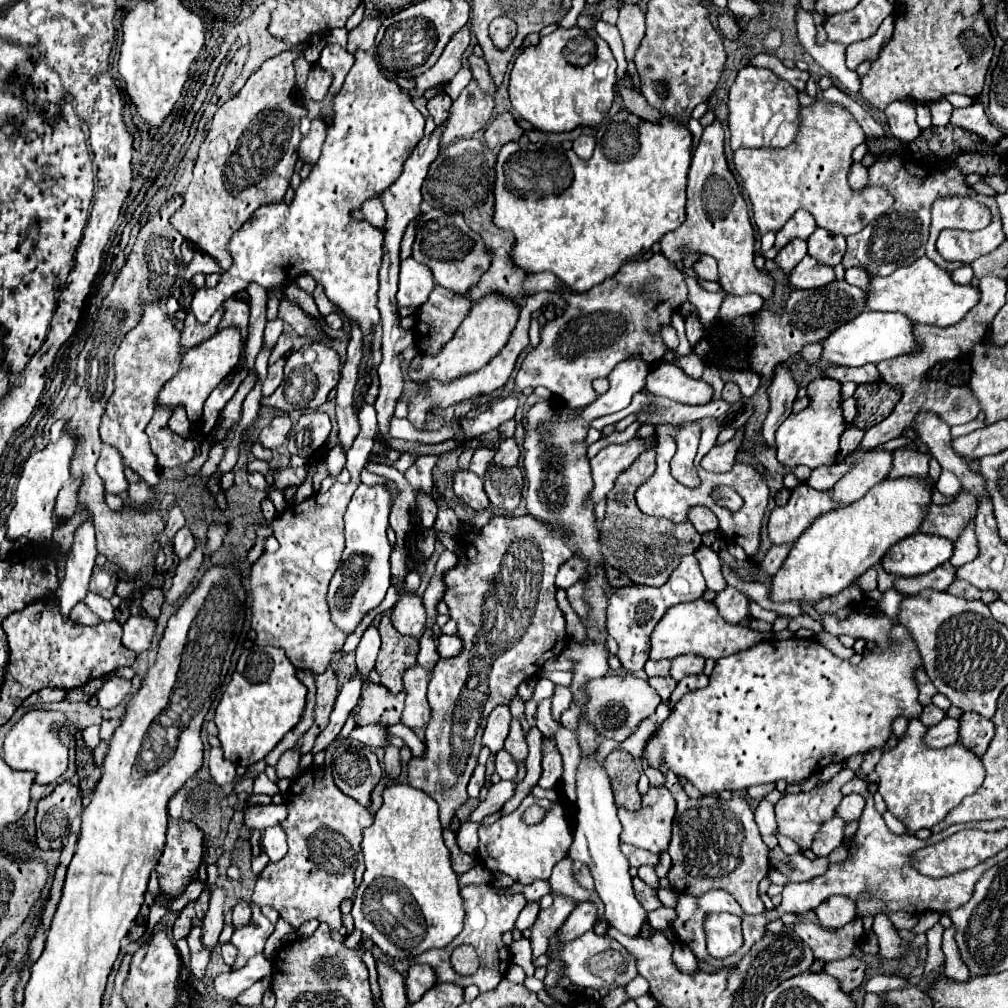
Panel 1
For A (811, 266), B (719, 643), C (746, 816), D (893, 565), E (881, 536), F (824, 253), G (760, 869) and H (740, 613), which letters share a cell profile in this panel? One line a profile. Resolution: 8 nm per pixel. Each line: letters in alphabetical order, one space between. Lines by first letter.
A
B
C G
D
E
F
H

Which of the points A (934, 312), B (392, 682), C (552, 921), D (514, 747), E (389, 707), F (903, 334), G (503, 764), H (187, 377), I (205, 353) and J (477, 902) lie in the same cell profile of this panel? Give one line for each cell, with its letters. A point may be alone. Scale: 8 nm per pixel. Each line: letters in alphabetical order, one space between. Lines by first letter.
A
B
C
D
E
F
G
H I
J

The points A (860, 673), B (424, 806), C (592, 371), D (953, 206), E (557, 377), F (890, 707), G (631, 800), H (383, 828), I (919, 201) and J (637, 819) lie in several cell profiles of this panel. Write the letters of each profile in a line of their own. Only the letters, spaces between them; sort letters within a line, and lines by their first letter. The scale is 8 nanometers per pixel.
A F
B H
C E
D
G
I
J

